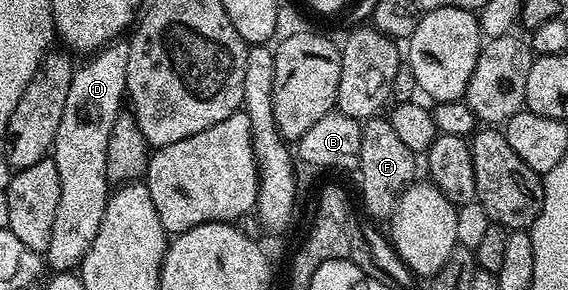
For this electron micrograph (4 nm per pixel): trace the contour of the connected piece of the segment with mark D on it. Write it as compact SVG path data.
M129 41L109 42L86 59L84 66L76 69L69 84L69 96L65 96L65 112L61 112L61 124L57 124L57 136L53 157L57 164L57 176L61 176L61 200L57 204L57 216L53 216L53 236L45 251L45 266L48 271L74 271L83 263L85 252L97 240L101 220L105 220L105 208L109 197L107 181L107 153L113 124L120 114L127 92L129 72Z

